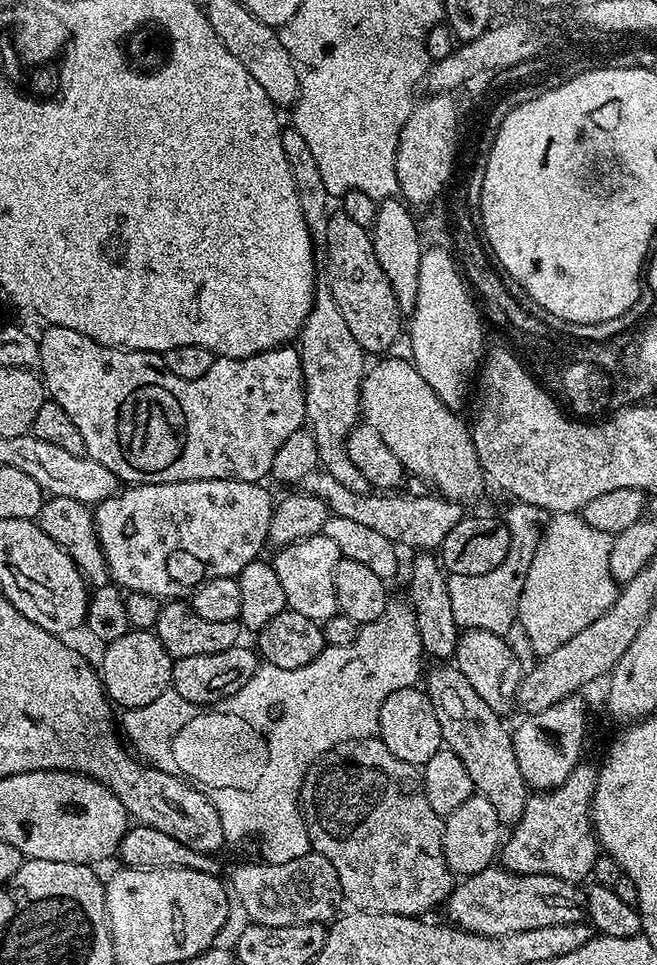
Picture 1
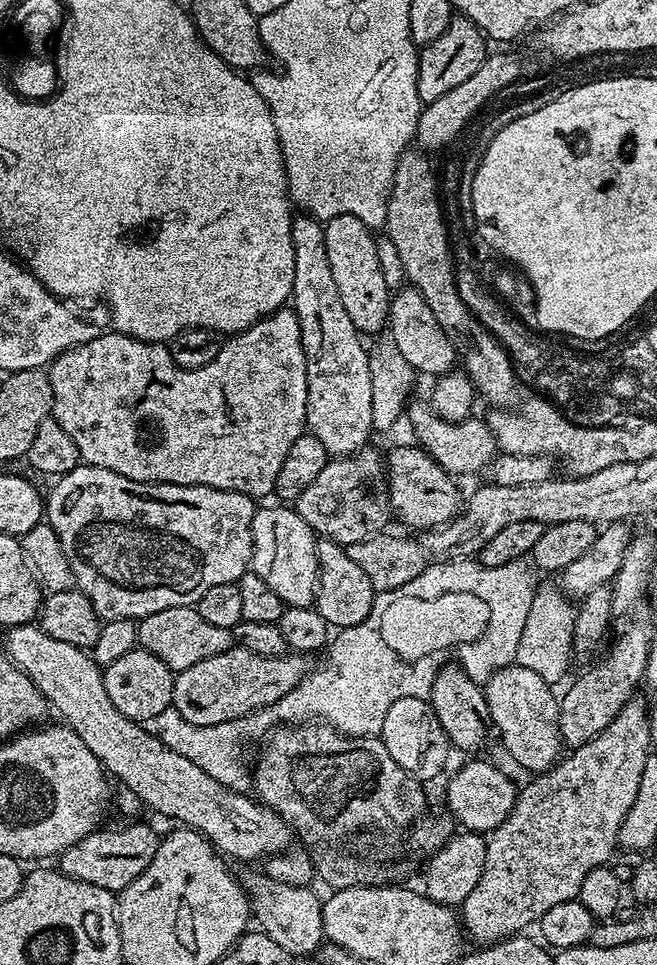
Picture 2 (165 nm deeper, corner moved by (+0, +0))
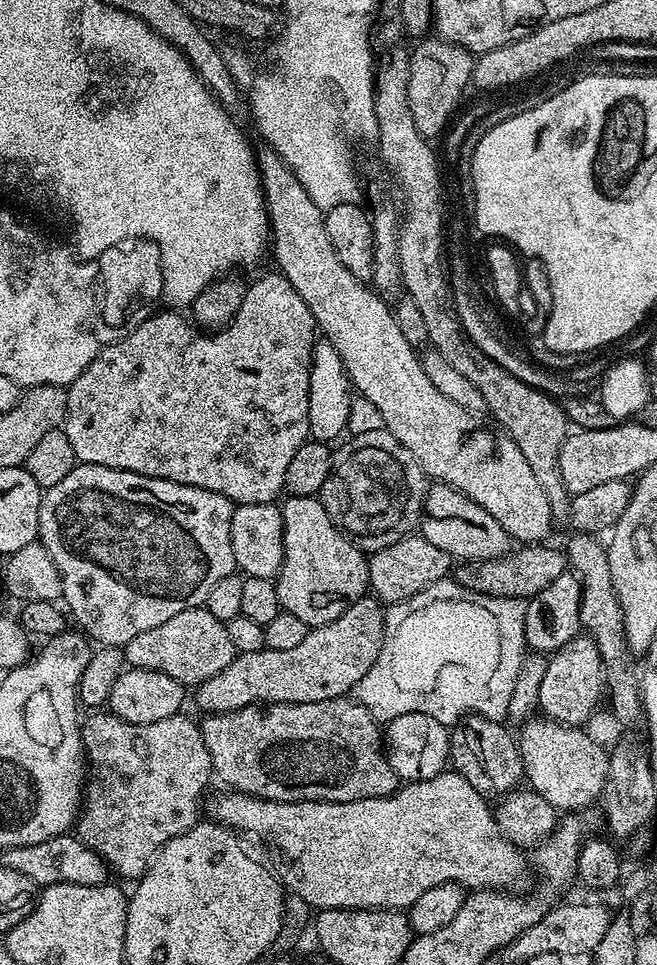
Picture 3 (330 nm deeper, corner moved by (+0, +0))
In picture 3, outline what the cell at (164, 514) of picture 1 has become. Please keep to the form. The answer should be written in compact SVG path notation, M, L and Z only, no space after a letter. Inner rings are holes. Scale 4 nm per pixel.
M77 463L77 465L76 465L76 468L75 468L75 469L74 469L74 470L70 470L70 474L66 474L66 478L62 478L62 482L58 482L58 486L50 486L50 487L49 487L49 488L48 488L48 489L46 489L46 491L45 491L45 492L44 492L44 493L43 493L43 495L41 495L41 497L40 497L40 513L39 513L39 514L38 514L38 526L39 526L39 527L40 527L40 535L39 535L39 537L38 537L38 540L39 540L39 543L42 543L42 544L44 544L44 545L45 545L45 546L46 546L46 550L47 550L47 551L48 551L48 553L49 553L49 554L50 554L50 558L52 558L52 559L53 559L53 560L54 560L54 566L56 566L56 567L57 567L57 568L58 568L58 574L59 574L59 575L60 575L60 578L61 578L61 580L62 580L62 590L63 590L63 591L64 591L64 594L63 594L63 597L62 597L62 600L63 600L63 603L64 603L64 604L65 604L65 605L66 605L66 608L67 608L67 604L66 604L66 603L68 603L68 608L69 608L69 609L68 609L68 608L67 608L67 611L68 611L68 612L69 612L69 613L70 613L70 616L71 616L71 612L70 612L70 611L72 611L72 616L73 616L73 618L74 618L74 619L76 619L76 620L77 620L77 622L78 622L78 623L80 623L80 625L78 625L78 628L79 628L79 631L80 631L80 632L81 632L81 633L83 633L83 635L84 635L84 636L85 636L85 637L87 637L87 639L88 639L88 640L89 640L89 641L92 641L92 642L95 642L95 640L97 640L97 641L96 641L96 642L95 642L95 643L96 643L96 644L97 644L97 645L100 645L100 646L107 646L107 647L110 647L110 648L120 648L120 647L121 647L121 646L122 646L122 645L123 645L123 644L125 644L125 643L126 643L126 642L130 642L130 638L135 638L135 637L136 637L136 636L137 636L137 634L143 634L143 633L144 633L144 632L145 632L145 630L151 630L151 629L152 629L152 627L154 627L154 626L158 626L158 625L159 625L159 624L160 624L160 623L162 623L162 622L167 622L167 620L168 620L168 619L170 619L170 618L174 618L174 614L182 614L182 610L190 610L190 609L191 609L191 608L199 608L199 607L201 607L201 605L203 605L203 602L204 602L204 600L205 600L205 598L207 598L207 597L208 597L208 595L209 595L209 594L210 594L210 589L212 589L212 587L213 587L213 586L215 586L215 584L217 584L217 583L218 583L218 581L219 581L219 580L220 580L220 579L221 579L221 578L226 578L226 577L227 577L227 576L230 576L230 575L233 575L233 573L235 573L235 572L236 572L236 571L237 571L237 566L236 566L236 559L235 559L235 558L234 558L234 550L233 550L233 549L232 549L232 547L231 547L231 546L230 546L230 518L231 518L231 517L232 517L232 510L233 510L233 507L234 507L234 505L233 505L233 503L232 503L232 501L230 501L230 500L228 500L228 499L227 499L227 498L226 498L226 497L224 497L224 496L223 496L223 495L222 495L222 494L214 494L214 493L213 493L213 492L211 492L211 491L210 491L210 490L202 490L202 489L201 489L201 488L195 488L195 487L194 487L194 486L186 486L186 485L185 485L185 484L179 484L179 483L178 483L178 482L170 482L170 481L169 481L169 480L163 480L163 479L162 479L162 478L150 478L150 477L149 477L149 476L143 476L143 475L142 475L142 474L134 474L134 473L133 473L133 472L123 472L123 471L122 471L122 470L118 470L118 469L117 469L117 468L107 468L107 467L106 467L106 466L98 466L98 465L97 465L97 464L81 464L81 463Z

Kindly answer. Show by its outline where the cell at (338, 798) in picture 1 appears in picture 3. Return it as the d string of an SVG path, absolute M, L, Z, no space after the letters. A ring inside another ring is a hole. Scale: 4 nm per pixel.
M352 698L339 700L323 700L322 702L306 702L305 704L251 704L237 712L213 712L199 721L200 733L204 739L206 750L210 754L212 771L215 779L221 780L224 786L237 792L245 792L248 796L261 796L263 800L321 800L322 802L354 802L362 798L378 798L390 796L402 781L390 766L388 753L382 743L382 728L359 702Z

